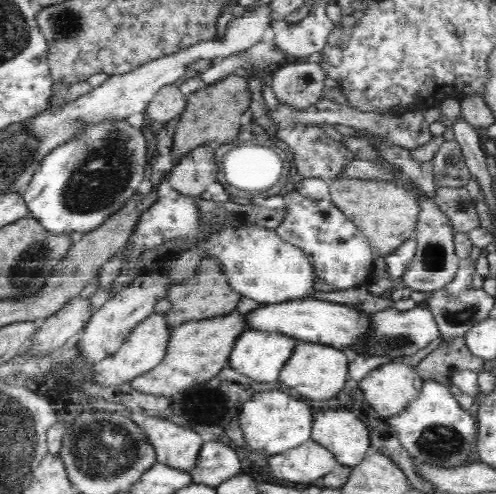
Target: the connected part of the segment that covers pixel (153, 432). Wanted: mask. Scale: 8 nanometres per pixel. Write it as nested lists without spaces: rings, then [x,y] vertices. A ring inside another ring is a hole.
[[[148,415],[138,421],[153,446],[158,463],[192,473],[205,437],[163,417]]]

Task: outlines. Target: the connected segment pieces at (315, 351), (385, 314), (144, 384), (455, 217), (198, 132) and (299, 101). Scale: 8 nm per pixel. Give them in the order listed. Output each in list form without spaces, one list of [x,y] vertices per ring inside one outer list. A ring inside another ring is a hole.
[[[307,341],[300,342],[291,354],[291,358],[287,360],[283,370],[279,372],[278,382],[296,390],[299,396],[305,400],[334,398],[349,379],[349,364],[346,355],[336,347]]]
[[[418,305],[411,310],[400,311],[398,309],[385,308],[380,312],[372,314],[372,321],[375,324],[375,336],[373,343],[365,343],[366,356],[387,356],[388,358],[403,358],[403,362],[408,365],[412,362],[412,356],[418,350],[426,348],[433,340],[440,337],[439,326],[436,324],[435,317],[424,305]]]
[[[236,309],[226,315],[186,321],[176,326],[168,340],[167,354],[152,370],[129,381],[131,388],[144,394],[172,396],[192,385],[206,382],[228,366],[231,352],[239,337],[248,329],[247,317]]]
[[[438,187],[435,197],[438,209],[452,223],[454,235],[464,234],[480,227],[480,218],[475,210],[475,204],[465,187]]]
[[[230,73],[228,76],[220,79],[204,89],[198,89],[192,93],[187,106],[180,114],[180,120],[173,136],[173,145],[175,165],[182,156],[185,156],[190,149],[197,145],[213,144],[215,147],[220,144],[230,144],[240,132],[241,116],[247,111],[252,94],[249,91],[249,81],[243,73]]]
[[[302,59],[289,61],[276,70],[270,82],[278,102],[307,109],[323,98],[327,76],[319,64]]]

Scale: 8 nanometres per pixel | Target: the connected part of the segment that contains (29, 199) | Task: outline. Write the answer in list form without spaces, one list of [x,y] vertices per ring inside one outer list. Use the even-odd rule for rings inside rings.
[[[108,117],[107,119],[102,119],[101,121],[86,125],[75,137],[65,141],[64,144],[57,145],[56,148],[52,148],[52,150],[48,152],[48,156],[45,156],[44,160],[40,162],[40,165],[37,166],[32,180],[28,183],[28,187],[23,193],[26,207],[28,207],[28,211],[30,212],[29,217],[36,218],[36,220],[40,222],[40,225],[44,226],[44,229],[48,230],[50,233],[68,233],[75,239],[93,232],[96,228],[102,226],[109,217],[119,212],[129,201],[137,198],[138,187],[142,184],[142,180],[145,179],[144,166],[146,166],[146,152],[148,152],[148,144],[146,144],[142,132],[130,128],[128,122],[126,122],[123,117],[121,119],[112,119],[112,117]]]

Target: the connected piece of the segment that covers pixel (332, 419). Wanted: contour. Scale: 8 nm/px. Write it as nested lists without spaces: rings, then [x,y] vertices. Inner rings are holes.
[[[316,410],[311,439],[332,452],[344,466],[360,464],[371,448],[370,429],[350,410]]]

